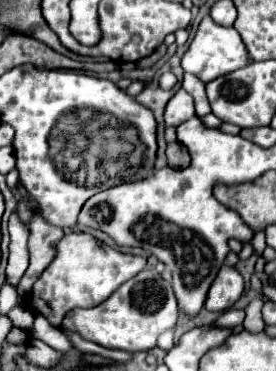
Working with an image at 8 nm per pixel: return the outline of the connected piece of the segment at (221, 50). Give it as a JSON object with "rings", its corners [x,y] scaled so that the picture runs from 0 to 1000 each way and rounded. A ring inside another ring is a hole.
{"rings":[[[746,43],[725,59],[688,129],[667,146],[667,156],[659,156],[667,194],[703,199],[739,226],[761,221],[761,216],[775,216],[775,210],[790,210],[790,205],[833,199],[833,194],[848,194],[848,189],[862,189],[877,178],[899,178],[899,173],[913,173],[913,156],[891,140],[891,124],[884,124],[877,102],[870,102],[870,92],[848,75],[804,75],[804,70],[790,70],[761,43]]]}

